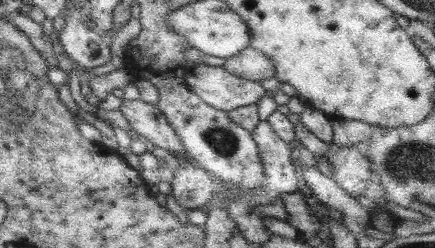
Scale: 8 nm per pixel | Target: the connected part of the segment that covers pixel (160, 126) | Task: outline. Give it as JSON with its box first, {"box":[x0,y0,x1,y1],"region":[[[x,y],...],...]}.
{"box":[121,100,190,158],"region":[[[125,100],[121,108],[130,125],[154,145],[168,150],[176,158],[190,157],[182,139],[177,136],[174,125],[159,107],[144,100]]]}

